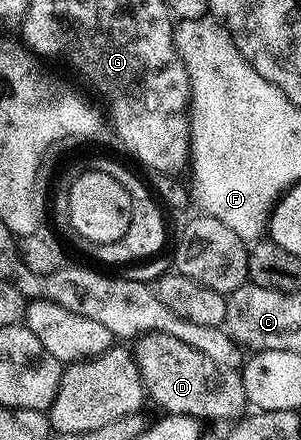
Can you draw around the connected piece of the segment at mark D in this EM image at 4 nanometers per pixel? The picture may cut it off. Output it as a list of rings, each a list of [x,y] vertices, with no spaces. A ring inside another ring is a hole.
[[[159,332],[146,333],[139,337],[134,346],[135,360],[145,384],[147,397],[162,408],[161,411],[175,416],[194,416],[197,420],[230,420],[241,417],[247,411],[246,395],[242,385],[242,377],[235,369],[225,368],[212,358],[204,358],[200,350],[193,350],[178,338]]]

